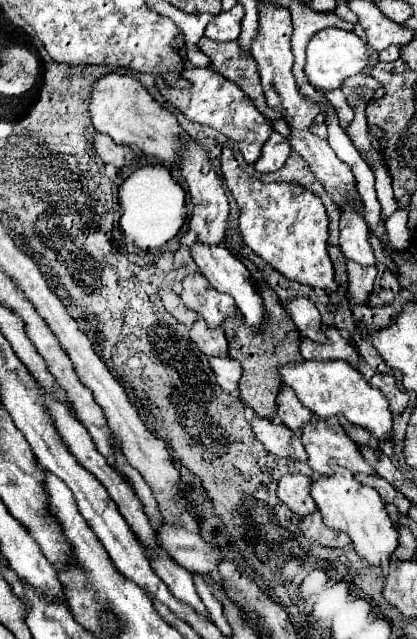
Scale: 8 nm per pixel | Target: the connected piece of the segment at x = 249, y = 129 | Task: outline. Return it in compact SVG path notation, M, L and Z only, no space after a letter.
M212 67L186 69L182 73L182 77L188 79L192 83L192 87L178 89L178 91L174 91L174 95L170 93L170 99L168 99L170 105L180 109L190 121L208 125L208 127L220 131L222 135L230 137L232 141L236 141L240 145L240 151L242 151L246 163L256 163L262 155L264 143L268 141L268 137L274 131L272 123L256 107L252 107L252 101L244 95L244 91L240 91L240 87L236 83L224 79Z

